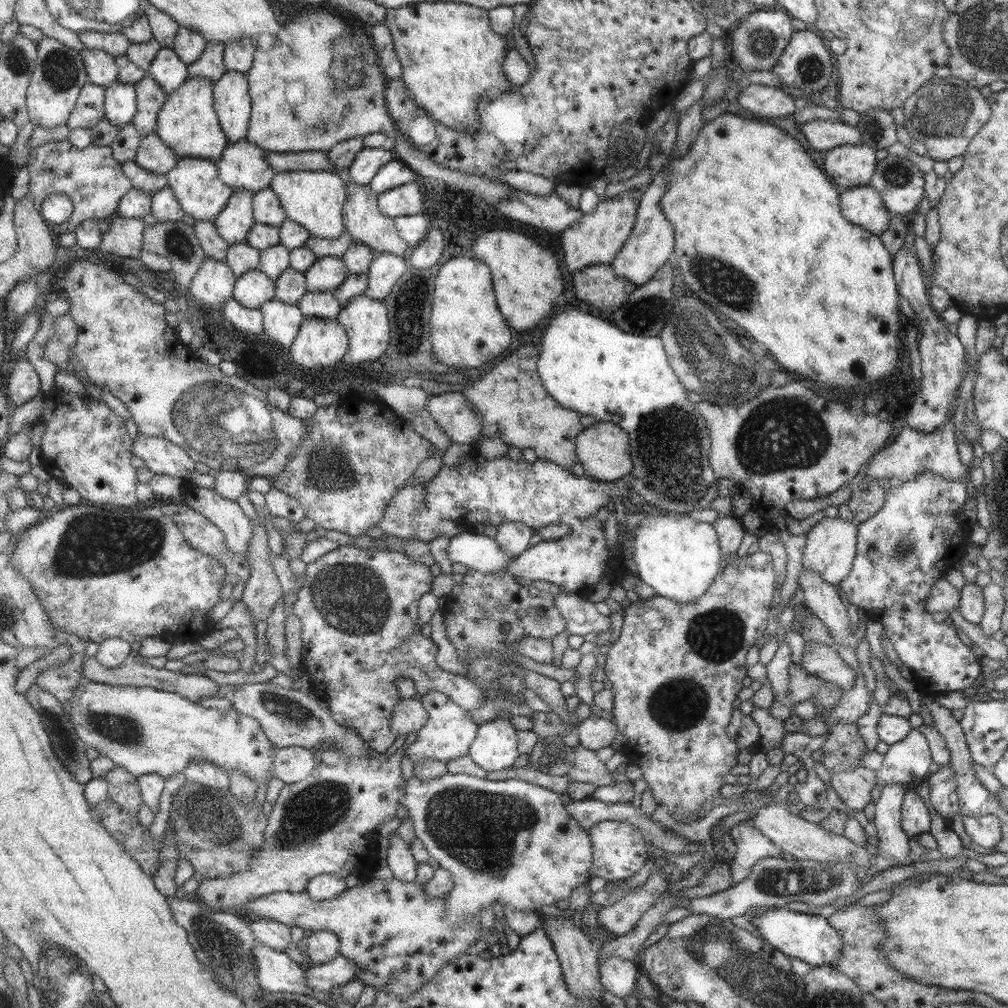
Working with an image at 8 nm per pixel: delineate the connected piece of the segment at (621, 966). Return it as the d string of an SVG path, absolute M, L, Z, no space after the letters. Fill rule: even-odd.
M606 956L598 961L598 971L602 988L609 990L613 996L625 999L627 994L635 993L638 967L630 960L621 957Z

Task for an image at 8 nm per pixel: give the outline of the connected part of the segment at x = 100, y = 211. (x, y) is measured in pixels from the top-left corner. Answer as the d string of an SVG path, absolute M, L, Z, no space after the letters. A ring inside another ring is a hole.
M68 140L51 142L31 149L31 158L25 168L30 175L28 192L34 196L35 206L39 210L53 193L66 194L74 203L72 220L61 227L53 226L56 234L76 232L83 222L99 221L118 213L123 198L134 189L131 178L123 170L123 163L114 158L110 146L90 145L81 149Z

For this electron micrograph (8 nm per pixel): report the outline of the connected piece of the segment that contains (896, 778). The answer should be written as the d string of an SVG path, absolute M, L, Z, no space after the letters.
M916 728L911 729L902 741L888 746L879 770L875 771L878 787L924 778L931 763L925 737Z

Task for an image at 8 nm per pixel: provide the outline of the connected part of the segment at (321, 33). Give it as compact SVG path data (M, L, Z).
M320 9L303 10L303 14L295 14L291 18L287 18L285 22L281 22L280 29L274 34L276 39L273 42L265 41L258 45L254 54L254 65L248 72L250 81L250 95L252 96L252 117L250 120L250 129L248 130L247 139L251 144L257 144L259 148L263 148L266 152L277 153L307 153L311 151L331 151L336 145L349 139L356 137L367 137L373 134L387 134L389 138L395 139L395 151L397 158L401 163L405 163L409 168L421 168L421 154L411 154L417 152L415 147L407 137L397 134L394 118L391 116L386 101L386 90L389 85L389 78L386 75L386 68L383 66L382 50L380 46L375 44L375 35L366 22L360 21L360 18L346 18L340 12L333 10Z

